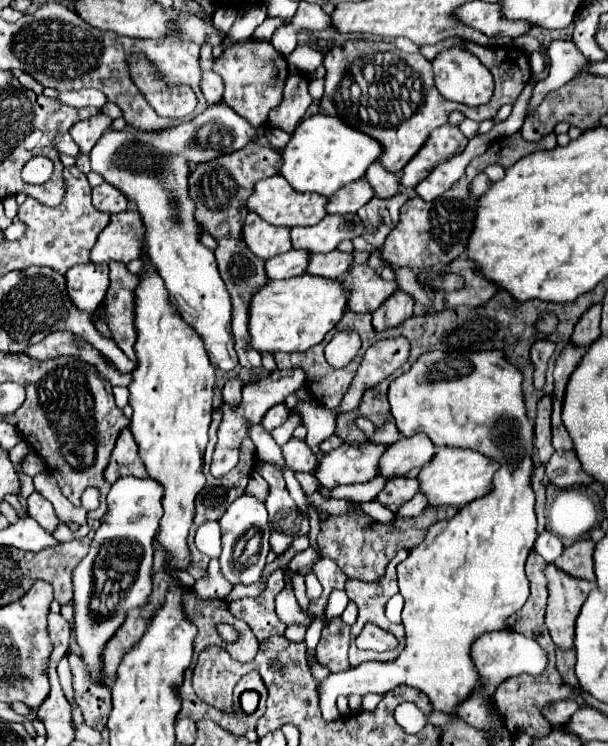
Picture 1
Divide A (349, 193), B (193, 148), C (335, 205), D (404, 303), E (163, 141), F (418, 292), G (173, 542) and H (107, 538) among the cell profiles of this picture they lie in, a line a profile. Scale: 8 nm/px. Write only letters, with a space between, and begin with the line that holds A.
A C
B E
D
F
G
H

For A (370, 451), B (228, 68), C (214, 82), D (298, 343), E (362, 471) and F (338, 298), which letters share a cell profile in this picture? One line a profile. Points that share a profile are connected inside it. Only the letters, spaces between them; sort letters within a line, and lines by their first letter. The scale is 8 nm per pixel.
A E
B
C
D F

